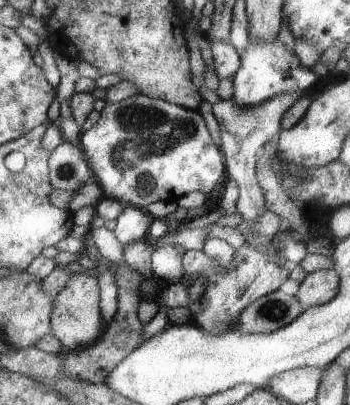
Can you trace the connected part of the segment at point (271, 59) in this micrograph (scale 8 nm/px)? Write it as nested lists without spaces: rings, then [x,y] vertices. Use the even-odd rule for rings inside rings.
[[[280,41],[251,43],[242,55],[242,67],[233,79],[233,99],[238,105],[256,107],[274,96],[294,92],[311,92],[314,83],[319,79],[311,68],[307,68],[300,58],[284,47]]]

